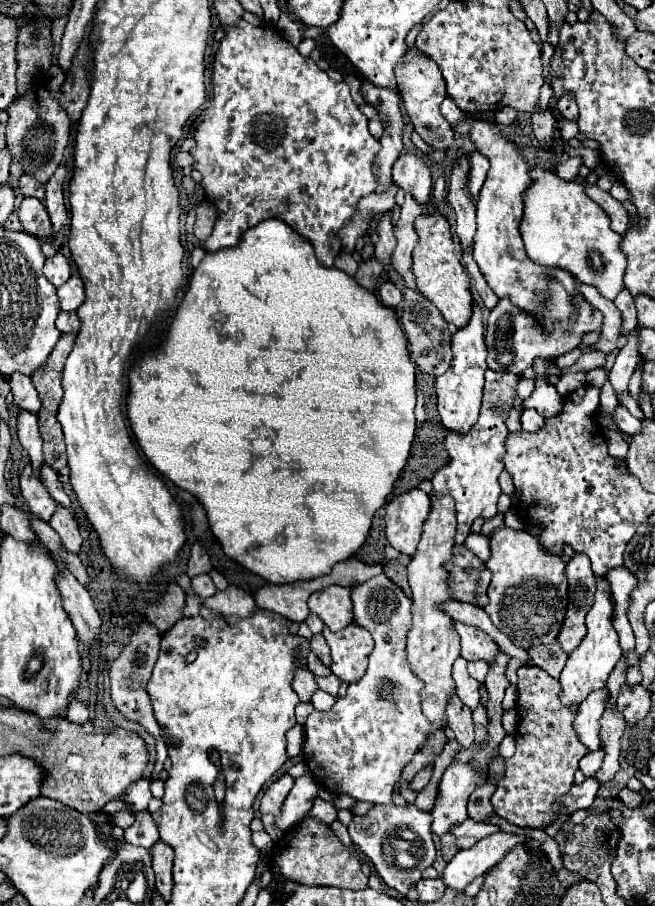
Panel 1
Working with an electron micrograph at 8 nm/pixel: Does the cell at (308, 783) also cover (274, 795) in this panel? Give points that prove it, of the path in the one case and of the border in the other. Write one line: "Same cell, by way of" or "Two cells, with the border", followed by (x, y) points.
Two cells, with the border (277, 817), (281, 815), (282, 807), (284, 806), (285, 800), (287, 799), (287, 796), (289, 795), (291, 788), (293, 788), (294, 786), (295, 778)

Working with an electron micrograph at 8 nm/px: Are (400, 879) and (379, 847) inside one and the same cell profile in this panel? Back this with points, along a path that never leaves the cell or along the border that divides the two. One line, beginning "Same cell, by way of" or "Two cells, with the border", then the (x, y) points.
Same cell, by way of (382, 867)

